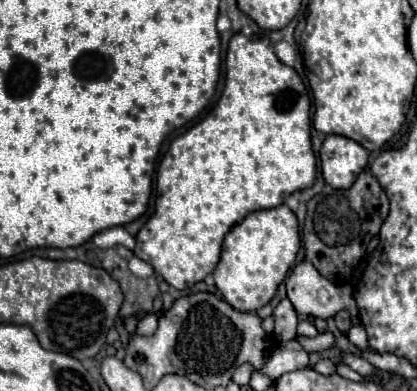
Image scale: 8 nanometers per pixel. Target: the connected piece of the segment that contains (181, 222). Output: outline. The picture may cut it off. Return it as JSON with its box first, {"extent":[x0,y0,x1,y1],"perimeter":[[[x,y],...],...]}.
{"extent":[133,34,316,290],"perimeter":[[[234,34],[232,40],[230,40],[230,46],[228,46],[228,54],[226,54],[226,84],[224,84],[224,92],[218,100],[218,104],[212,108],[212,112],[202,120],[198,122],[196,126],[192,126],[186,134],[178,136],[172,144],[170,144],[170,150],[164,154],[160,166],[158,166],[158,180],[156,180],[156,186],[158,186],[158,202],[156,202],[156,212],[154,216],[144,224],[142,232],[138,232],[138,236],[135,236],[136,246],[133,250],[134,254],[146,260],[148,264],[152,264],[152,268],[156,270],[156,274],[160,274],[170,286],[178,288],[178,290],[186,290],[190,286],[194,286],[196,282],[204,280],[208,274],[214,272],[218,260],[220,260],[220,246],[222,246],[222,240],[224,240],[224,234],[234,226],[238,224],[248,212],[254,212],[254,210],[264,210],[264,208],[276,208],[280,206],[290,194],[298,192],[298,190],[304,190],[304,188],[310,188],[314,184],[314,178],[316,178],[316,156],[314,156],[314,150],[312,150],[312,142],[310,142],[310,98],[308,98],[308,92],[306,92],[306,86],[302,82],[302,78],[296,74],[294,68],[282,64],[276,54],[274,54],[274,44],[266,38],[266,36],[254,36],[254,38],[248,38],[244,34]]]}

